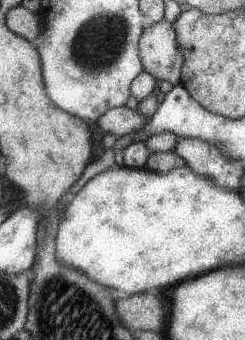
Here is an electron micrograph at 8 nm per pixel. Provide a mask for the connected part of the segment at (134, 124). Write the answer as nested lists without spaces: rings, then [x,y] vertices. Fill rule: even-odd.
[[[122,106],[110,109],[95,123],[103,129],[104,133],[110,133],[118,138],[132,133],[132,131],[140,131],[148,120],[144,115],[140,115],[137,109],[128,109],[128,107]]]

